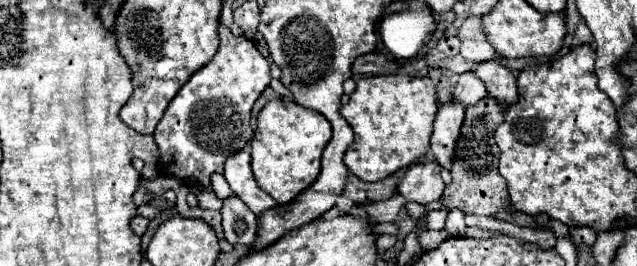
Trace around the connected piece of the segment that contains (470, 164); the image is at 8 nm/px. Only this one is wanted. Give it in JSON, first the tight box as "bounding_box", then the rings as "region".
{"bounding_box":[438,97,510,215],"region":[[[484,97],[476,105],[466,107],[460,141],[456,141],[456,159],[450,165],[452,181],[446,185],[444,195],[438,199],[442,209],[460,209],[464,215],[494,215],[498,211],[510,211],[506,181],[498,173],[498,145],[494,141],[494,131],[502,121],[504,105],[492,97]]]}

